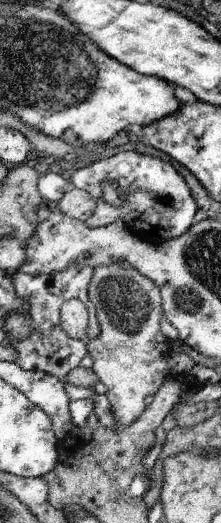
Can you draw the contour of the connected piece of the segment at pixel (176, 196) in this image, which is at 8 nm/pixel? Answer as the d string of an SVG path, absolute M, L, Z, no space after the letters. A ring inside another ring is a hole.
M136 151L118 152L110 158L76 170L68 179L73 187L86 190L96 200L94 214L85 221L88 228L105 227L120 220L132 229L136 237L151 244L158 245L183 236L193 226L192 220L198 210L181 174L162 158L145 156ZM108 182L114 182L114 186L122 190L126 203L112 206L104 200L102 184Z

